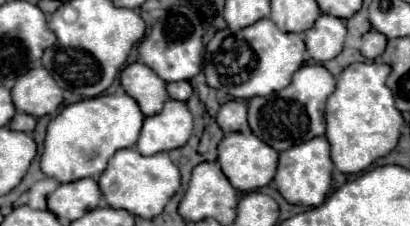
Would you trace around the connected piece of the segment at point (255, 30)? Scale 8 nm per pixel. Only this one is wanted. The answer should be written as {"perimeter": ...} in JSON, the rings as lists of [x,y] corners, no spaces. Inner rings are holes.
{"perimeter":[[[260,19],[250,27],[230,33],[214,53],[212,63],[218,71],[218,83],[224,93],[238,99],[252,99],[284,89],[292,81],[292,75],[302,67],[304,59],[306,47],[298,33],[284,33],[272,23],[272,19]]]}

